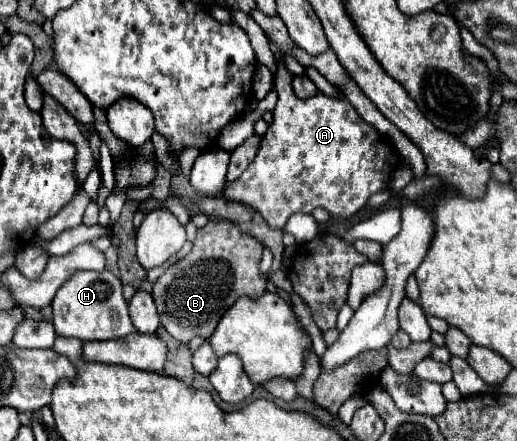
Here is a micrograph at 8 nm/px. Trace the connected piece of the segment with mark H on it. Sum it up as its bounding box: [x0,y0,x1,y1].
[53,271,135,341]

